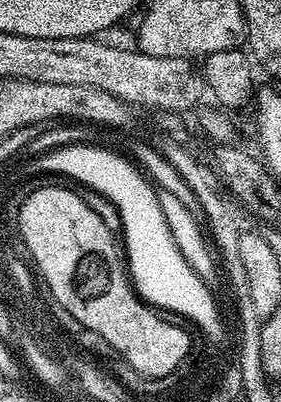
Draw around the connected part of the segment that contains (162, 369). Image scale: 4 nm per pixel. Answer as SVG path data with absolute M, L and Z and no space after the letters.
M58 187L33 188L23 198L23 205L20 206L19 230L39 276L53 293L54 299L70 315L74 315L78 325L101 336L117 352L121 360L144 378L166 376L174 371L186 350L183 331L176 329L175 320L160 321L161 314L153 306L145 303L136 292L126 272L121 250L120 253L116 250L117 238L83 202L79 192Z

